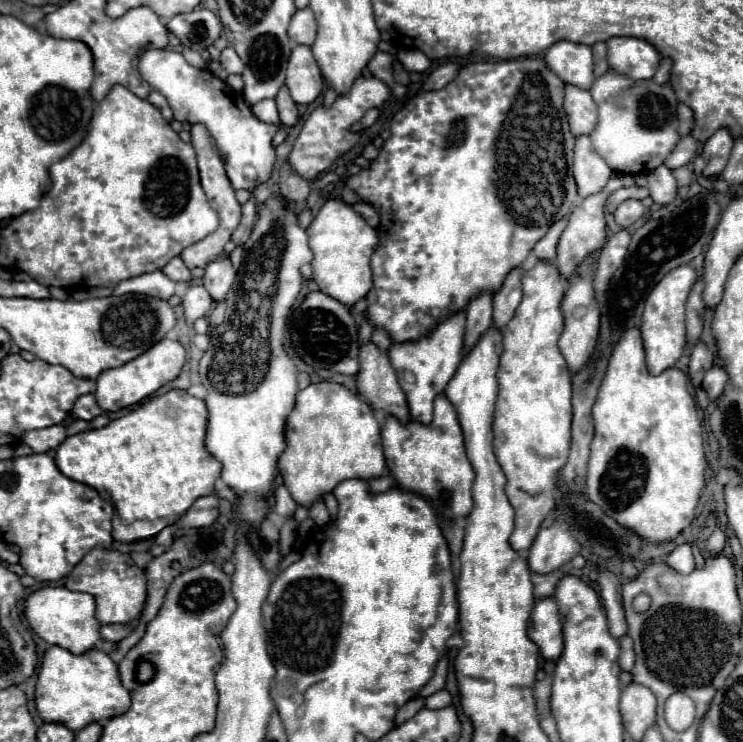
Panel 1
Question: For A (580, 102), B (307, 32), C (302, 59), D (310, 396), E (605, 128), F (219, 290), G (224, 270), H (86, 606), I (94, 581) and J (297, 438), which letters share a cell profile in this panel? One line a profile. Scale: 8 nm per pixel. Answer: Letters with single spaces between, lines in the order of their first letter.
A
B
C
D J
E
F G
H
I

